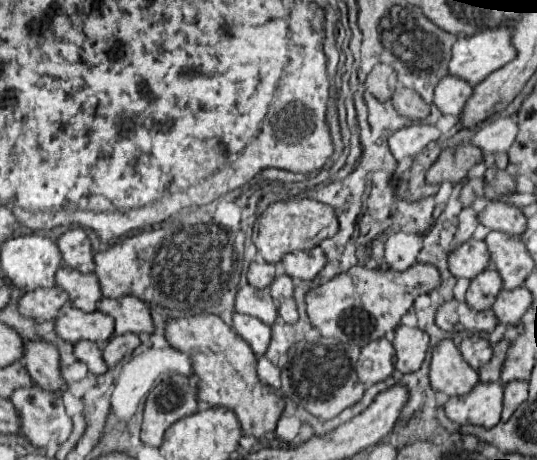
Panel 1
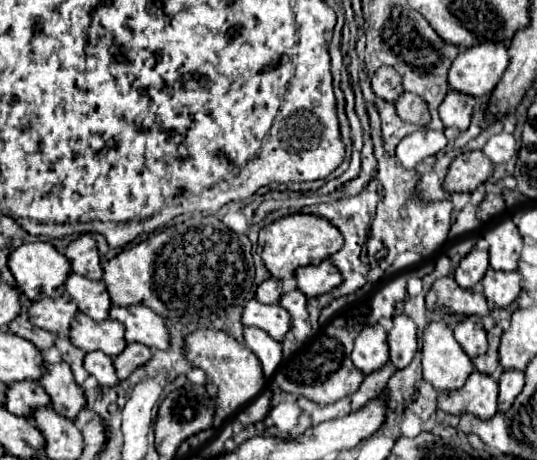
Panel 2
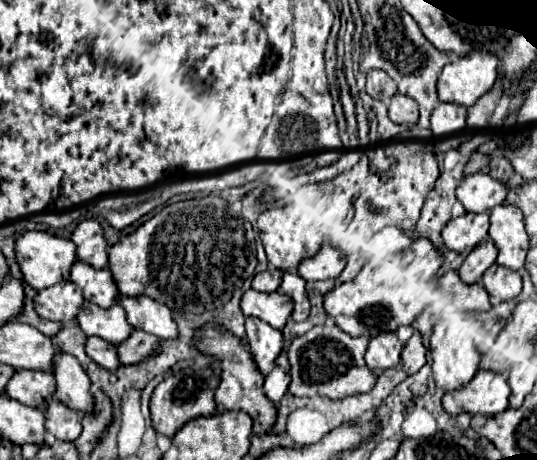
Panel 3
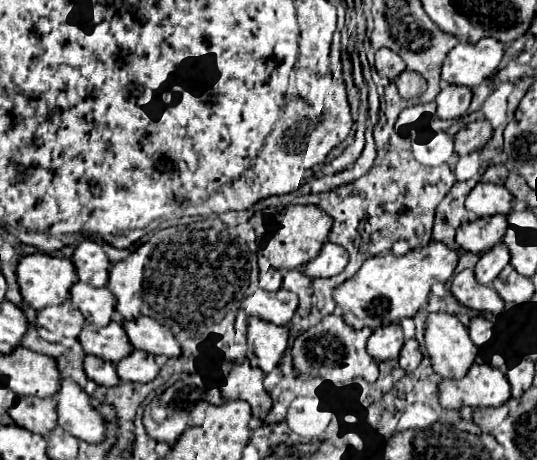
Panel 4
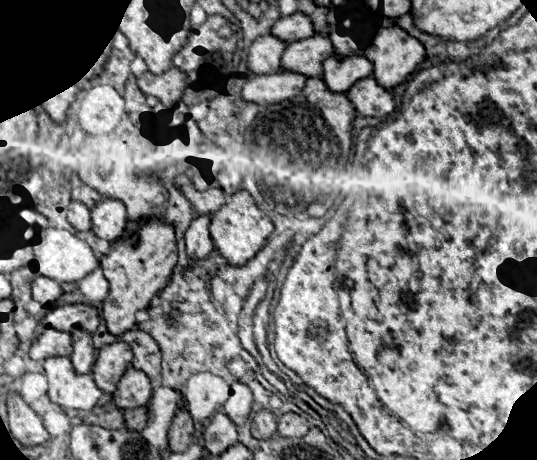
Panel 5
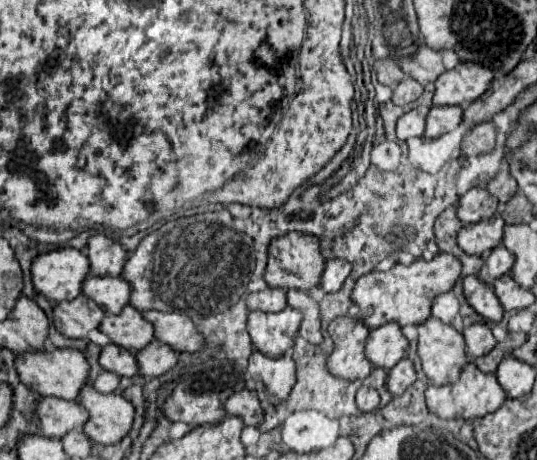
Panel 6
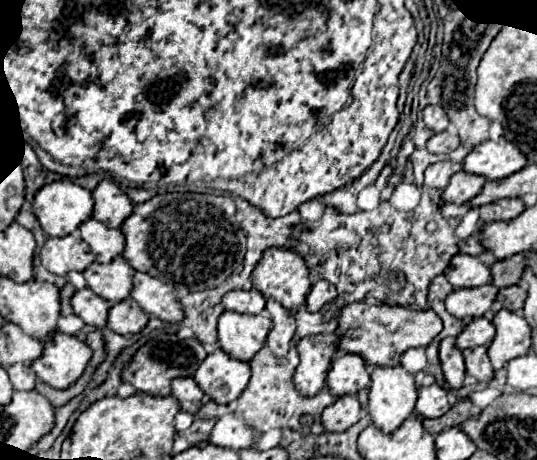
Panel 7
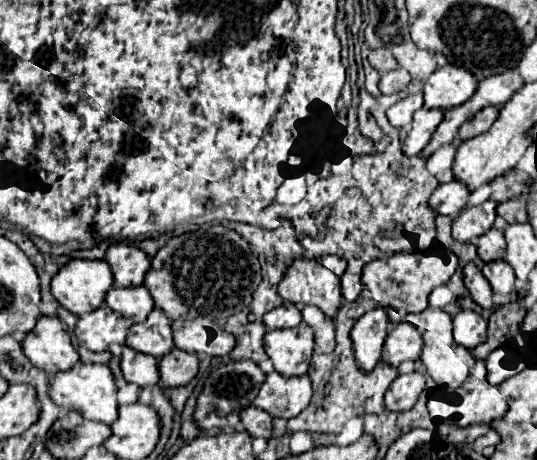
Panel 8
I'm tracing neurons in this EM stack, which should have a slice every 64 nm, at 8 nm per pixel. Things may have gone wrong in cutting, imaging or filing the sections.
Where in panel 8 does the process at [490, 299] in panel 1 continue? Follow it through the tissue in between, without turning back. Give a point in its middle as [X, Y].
[491, 247]

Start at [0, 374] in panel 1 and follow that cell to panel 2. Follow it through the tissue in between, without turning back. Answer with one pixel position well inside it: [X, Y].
[22, 398]

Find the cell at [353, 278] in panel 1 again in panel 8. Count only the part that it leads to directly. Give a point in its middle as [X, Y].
[404, 281]

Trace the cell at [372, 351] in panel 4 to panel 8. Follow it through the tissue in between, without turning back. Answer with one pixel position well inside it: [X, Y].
[405, 343]

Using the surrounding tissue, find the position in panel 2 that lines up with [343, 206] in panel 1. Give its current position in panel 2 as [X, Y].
[351, 218]

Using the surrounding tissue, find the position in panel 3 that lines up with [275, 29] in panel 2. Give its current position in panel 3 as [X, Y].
[268, 28]

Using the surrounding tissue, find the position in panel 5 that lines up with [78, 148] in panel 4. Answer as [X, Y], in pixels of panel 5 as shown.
[463, 175]

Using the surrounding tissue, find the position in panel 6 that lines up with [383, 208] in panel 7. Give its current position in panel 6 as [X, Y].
[370, 172]

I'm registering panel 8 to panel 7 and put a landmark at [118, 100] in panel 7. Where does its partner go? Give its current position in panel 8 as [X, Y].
[94, 164]

